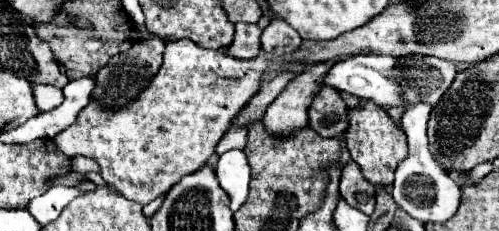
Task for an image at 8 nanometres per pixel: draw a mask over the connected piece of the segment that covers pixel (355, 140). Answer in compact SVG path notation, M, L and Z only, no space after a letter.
M363 102L359 108L349 110L349 130L345 132L345 144L351 158L361 168L363 176L375 188L391 188L395 170L407 156L407 138L403 130L389 118L385 110L373 106L373 102Z

